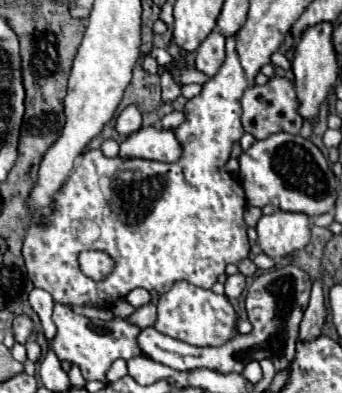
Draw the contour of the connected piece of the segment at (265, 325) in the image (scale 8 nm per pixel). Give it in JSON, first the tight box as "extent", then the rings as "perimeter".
{"extent":[140,264,312,374],"perimeter":[[[286,264],[282,268],[268,270],[260,274],[246,294],[246,312],[248,316],[256,316],[252,322],[252,332],[242,336],[236,334],[222,346],[190,346],[186,342],[174,340],[170,336],[160,334],[154,328],[146,328],[140,332],[140,348],[156,362],[166,364],[174,370],[196,370],[196,368],[208,368],[218,374],[242,374],[244,366],[252,360],[260,362],[264,358],[270,358],[276,366],[276,370],[284,370],[296,354],[296,340],[298,340],[298,328],[302,314],[310,300],[310,288],[312,278],[296,264]]]}

